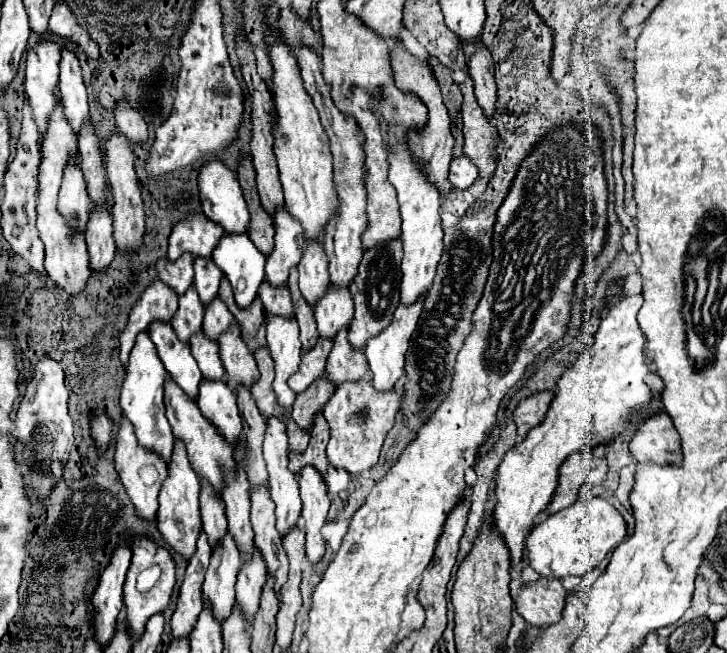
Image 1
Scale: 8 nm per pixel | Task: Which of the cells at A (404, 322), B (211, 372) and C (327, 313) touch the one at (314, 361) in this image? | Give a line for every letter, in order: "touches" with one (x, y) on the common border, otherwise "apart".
A: apart
B: apart
C: touches (326, 338)

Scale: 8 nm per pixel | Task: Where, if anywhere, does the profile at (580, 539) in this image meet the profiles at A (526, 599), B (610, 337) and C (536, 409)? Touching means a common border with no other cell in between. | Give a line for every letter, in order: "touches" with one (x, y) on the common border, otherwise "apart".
A: touches (550, 578)
B: touches (528, 533)
C: apart

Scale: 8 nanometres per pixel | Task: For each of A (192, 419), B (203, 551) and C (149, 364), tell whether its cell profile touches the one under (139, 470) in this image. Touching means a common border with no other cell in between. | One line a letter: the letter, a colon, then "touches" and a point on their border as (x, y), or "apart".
A: apart
B: apart
C: touches (139, 441)

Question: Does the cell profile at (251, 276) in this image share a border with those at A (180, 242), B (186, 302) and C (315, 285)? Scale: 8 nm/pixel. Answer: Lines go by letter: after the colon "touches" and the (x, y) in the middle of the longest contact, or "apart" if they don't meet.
A: touches (215, 246)
B: apart
C: apart

